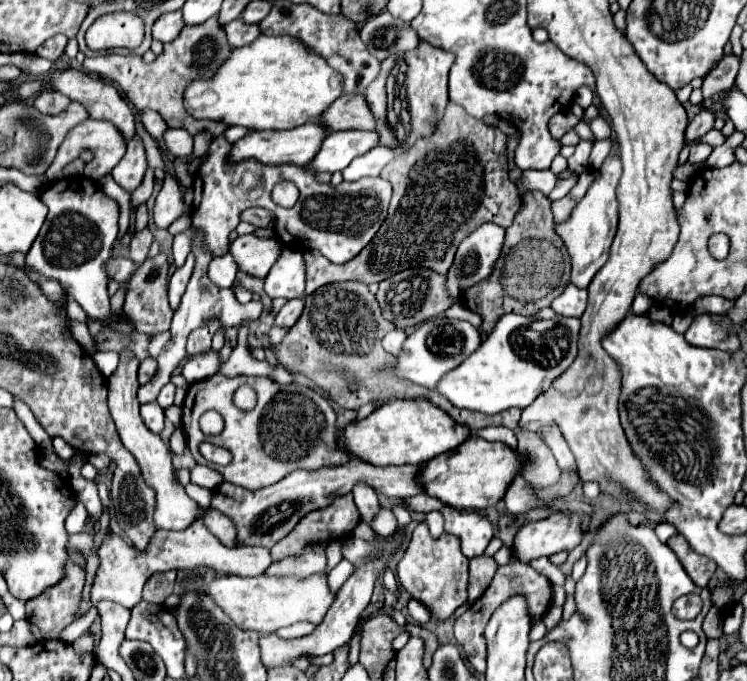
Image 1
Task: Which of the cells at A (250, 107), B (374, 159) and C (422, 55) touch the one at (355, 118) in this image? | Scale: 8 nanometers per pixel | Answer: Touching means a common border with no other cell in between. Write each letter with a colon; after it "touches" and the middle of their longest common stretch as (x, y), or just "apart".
A: touches (328, 106)
B: apart
C: touches (370, 111)

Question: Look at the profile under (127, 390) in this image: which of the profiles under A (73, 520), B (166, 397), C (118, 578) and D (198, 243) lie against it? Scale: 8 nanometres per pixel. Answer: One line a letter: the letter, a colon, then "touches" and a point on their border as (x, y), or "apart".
A: apart
B: apart
C: touches (207, 530)
D: touches (137, 397)

